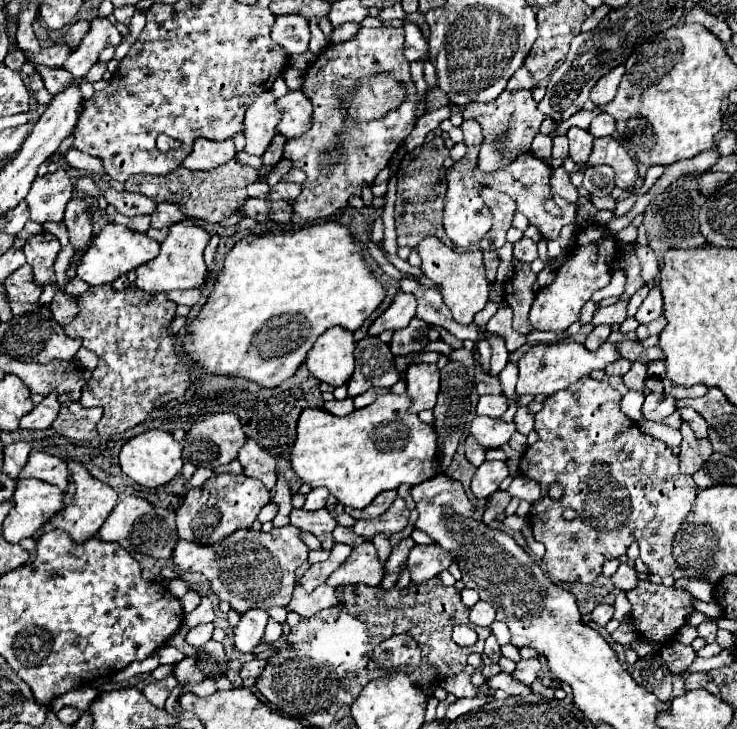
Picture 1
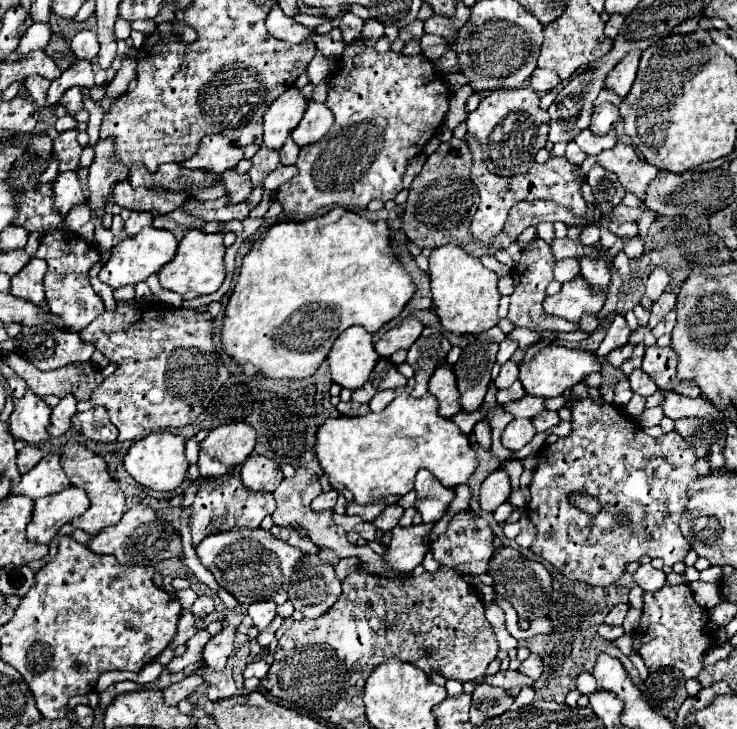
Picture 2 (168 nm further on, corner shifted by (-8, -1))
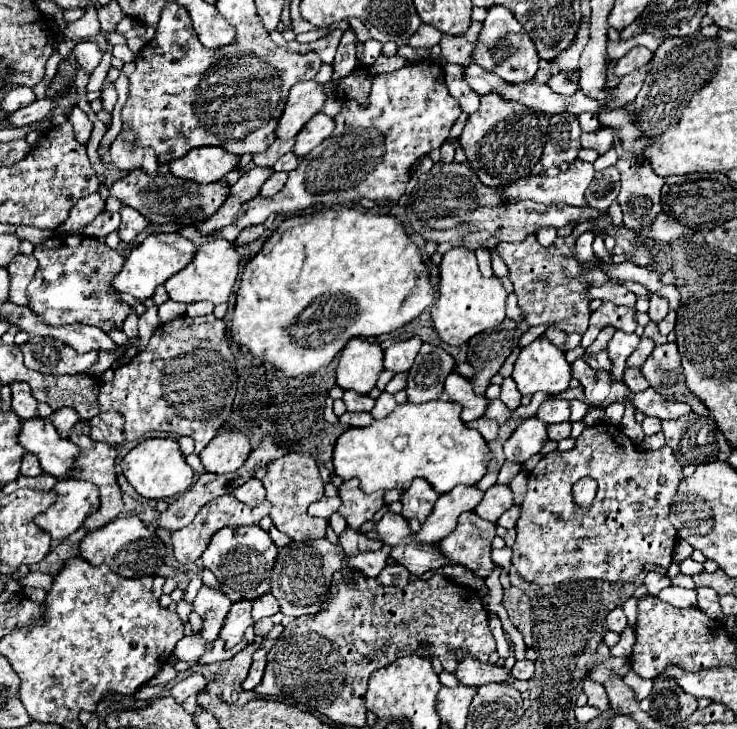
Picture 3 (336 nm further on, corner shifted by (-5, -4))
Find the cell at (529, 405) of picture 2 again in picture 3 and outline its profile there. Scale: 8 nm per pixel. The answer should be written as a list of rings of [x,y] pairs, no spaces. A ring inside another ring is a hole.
[[[549,397],[545,399],[535,417],[539,421],[547,421],[547,423],[561,423],[561,421],[569,421],[569,403],[565,399],[557,399],[557,397]]]

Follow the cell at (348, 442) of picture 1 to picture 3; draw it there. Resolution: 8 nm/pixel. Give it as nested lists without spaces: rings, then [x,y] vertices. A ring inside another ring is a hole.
[[[449,401],[405,403],[389,417],[373,421],[369,427],[349,427],[333,447],[335,475],[343,481],[357,477],[365,493],[409,489],[413,479],[427,479],[437,493],[447,493],[455,485],[475,485],[491,461],[489,447],[479,431],[469,429],[461,419],[461,405]]]

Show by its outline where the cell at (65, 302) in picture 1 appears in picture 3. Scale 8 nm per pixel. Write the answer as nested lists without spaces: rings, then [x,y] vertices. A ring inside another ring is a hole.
[[[55,235],[33,251],[39,269],[29,283],[29,307],[49,325],[85,323],[109,331],[113,325],[121,327],[131,307],[119,301],[111,289],[111,279],[123,267],[125,257],[109,249],[101,239],[85,235]]]

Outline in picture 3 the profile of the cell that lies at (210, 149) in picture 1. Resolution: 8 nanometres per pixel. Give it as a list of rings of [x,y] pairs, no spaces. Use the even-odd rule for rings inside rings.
[[[201,147],[191,149],[185,157],[181,157],[181,161],[171,161],[169,167],[175,177],[209,185],[239,167],[239,157],[225,153],[225,149]]]

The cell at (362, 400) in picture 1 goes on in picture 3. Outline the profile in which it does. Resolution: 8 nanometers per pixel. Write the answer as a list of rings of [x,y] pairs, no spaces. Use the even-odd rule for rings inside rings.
[[[383,391],[379,397],[377,397],[377,401],[375,401],[375,407],[371,409],[371,415],[375,417],[375,419],[383,419],[383,417],[387,417],[397,405],[401,405],[401,403],[405,403],[407,401],[407,395],[405,395],[405,391],[397,391],[397,393],[387,393],[387,391]]]

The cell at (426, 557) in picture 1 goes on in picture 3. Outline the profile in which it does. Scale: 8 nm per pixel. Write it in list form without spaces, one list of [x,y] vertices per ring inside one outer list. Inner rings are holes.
[[[469,511],[457,521],[457,527],[439,541],[439,551],[455,565],[467,567],[477,577],[487,577],[495,571],[491,561],[491,541],[495,537],[495,523],[477,517]]]

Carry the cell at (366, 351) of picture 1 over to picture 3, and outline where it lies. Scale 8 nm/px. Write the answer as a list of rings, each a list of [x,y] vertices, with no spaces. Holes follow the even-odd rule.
[[[345,391],[343,401],[347,405],[347,411],[371,411],[375,401],[369,395],[359,395],[355,391]]]

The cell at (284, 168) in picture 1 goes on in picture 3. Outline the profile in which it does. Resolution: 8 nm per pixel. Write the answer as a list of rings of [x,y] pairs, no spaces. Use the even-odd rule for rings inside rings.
[[[275,171],[275,173],[263,183],[261,195],[263,195],[263,197],[273,197],[273,195],[285,185],[285,181],[287,181],[287,173],[285,173],[285,171]]]

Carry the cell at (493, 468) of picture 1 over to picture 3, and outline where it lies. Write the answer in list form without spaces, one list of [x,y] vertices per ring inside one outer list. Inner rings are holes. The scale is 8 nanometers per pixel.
[[[493,485],[485,491],[481,503],[477,505],[475,513],[481,517],[481,519],[487,519],[487,521],[497,521],[499,515],[503,511],[507,511],[509,507],[513,505],[513,493],[507,485]]]

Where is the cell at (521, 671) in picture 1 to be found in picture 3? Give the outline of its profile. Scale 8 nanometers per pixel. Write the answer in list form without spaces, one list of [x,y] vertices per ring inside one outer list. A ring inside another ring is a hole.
[[[527,659],[517,661],[517,663],[513,665],[513,669],[511,669],[511,675],[513,675],[515,679],[525,679],[525,681],[531,679],[533,673],[535,673],[535,667],[533,667],[533,663],[527,661]]]

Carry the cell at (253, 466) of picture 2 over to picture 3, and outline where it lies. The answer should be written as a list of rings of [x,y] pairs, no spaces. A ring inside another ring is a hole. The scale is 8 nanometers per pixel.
[[[251,477],[247,483],[243,483],[241,487],[237,487],[233,491],[233,495],[239,501],[247,503],[247,505],[259,505],[259,503],[265,501],[265,487],[263,487],[263,483],[257,477]]]

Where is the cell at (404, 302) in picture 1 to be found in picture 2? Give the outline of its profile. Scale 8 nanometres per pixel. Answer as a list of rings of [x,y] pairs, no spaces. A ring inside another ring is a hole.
[[[406,318],[398,328],[388,330],[378,342],[376,352],[384,358],[390,358],[398,350],[410,350],[410,346],[418,340],[424,326],[416,318]]]

